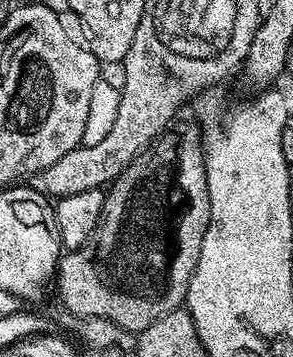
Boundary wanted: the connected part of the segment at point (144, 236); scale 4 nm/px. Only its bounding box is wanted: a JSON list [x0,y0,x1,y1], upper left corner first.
[55,129,211,335]

